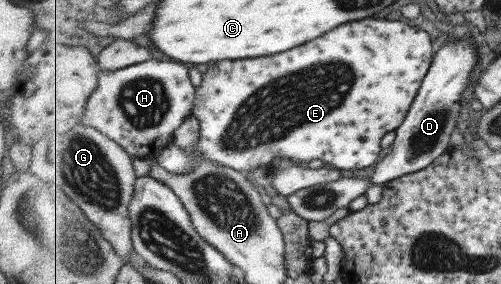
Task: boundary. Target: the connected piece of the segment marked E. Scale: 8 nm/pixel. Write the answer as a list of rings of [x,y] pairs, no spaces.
[[[371,16],[345,23],[317,39],[280,54],[217,62],[215,66],[203,74],[201,85],[196,89],[196,105],[192,113],[200,121],[201,126],[201,139],[198,147],[194,151],[186,151],[186,149],[181,149],[172,143],[158,154],[157,161],[161,167],[173,175],[187,175],[193,171],[193,167],[197,163],[203,163],[203,160],[211,160],[213,163],[223,165],[223,167],[231,167],[235,171],[246,173],[254,169],[269,167],[271,161],[277,157],[287,157],[295,164],[308,164],[313,159],[320,159],[325,166],[337,167],[340,170],[365,169],[371,165],[375,167],[380,162],[379,155],[381,155],[383,137],[391,131],[396,131],[404,122],[433,60],[433,45],[431,45],[431,37],[429,37],[428,31],[410,23],[399,23],[397,20],[379,19]]]

